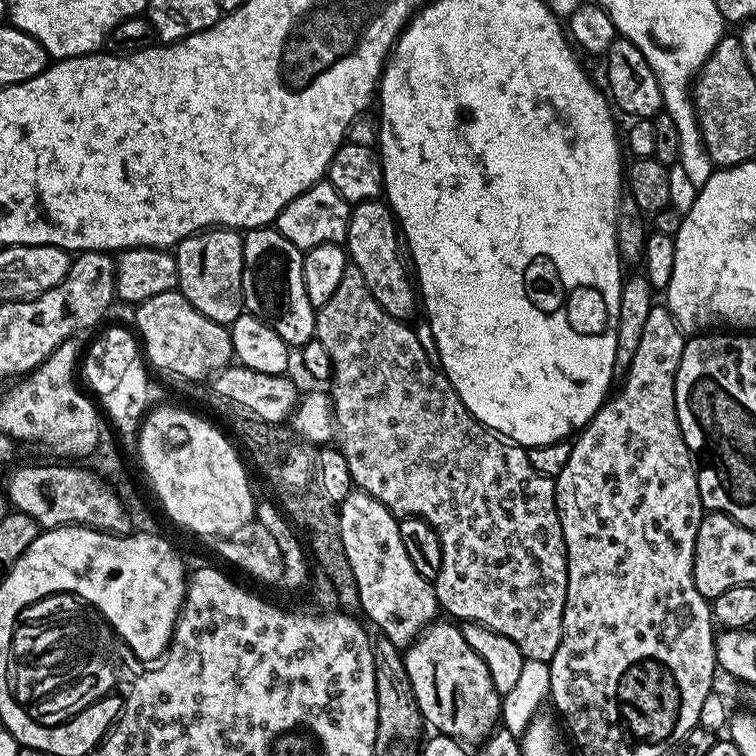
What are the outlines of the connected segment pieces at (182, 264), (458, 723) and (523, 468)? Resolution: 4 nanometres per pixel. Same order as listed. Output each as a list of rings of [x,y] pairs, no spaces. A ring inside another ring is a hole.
[[[210,228],[195,232],[192,236],[187,236],[175,245],[176,261],[178,262],[178,282],[179,291],[206,318],[214,322],[231,326],[231,324],[245,315],[244,295],[242,294],[242,270],[244,269],[244,238],[235,228]]]
[[[440,623],[429,624],[420,633],[420,637],[406,649],[404,652],[406,674],[410,678],[410,686],[414,690],[418,710],[424,715],[425,725],[439,735],[452,736],[465,745],[476,746],[496,731],[498,721],[501,719],[502,698],[498,690],[494,690],[494,682],[490,682],[490,670],[486,670],[486,662],[482,662],[482,658],[478,658],[478,654],[470,650],[470,642],[466,642],[463,631],[455,623]]]
[[[349,262],[346,270],[342,274],[342,282],[338,282],[338,287],[334,289],[334,294],[329,300],[319,308],[316,314],[316,335],[314,337],[318,342],[322,342],[322,346],[326,346],[326,354],[330,354],[330,362],[332,363],[332,375],[330,377],[330,399],[332,401],[332,418],[334,421],[335,431],[338,433],[338,447],[341,454],[346,458],[346,466],[350,466],[350,478],[353,485],[359,491],[370,494],[378,502],[382,502],[382,506],[386,506],[390,511],[396,513],[397,517],[407,518],[410,516],[418,516],[424,520],[433,530],[439,534],[442,542],[442,570],[437,574],[434,587],[436,597],[440,603],[441,609],[446,613],[449,612],[451,619],[456,622],[467,622],[469,624],[481,624],[483,628],[494,630],[498,634],[502,634],[506,638],[510,638],[510,642],[514,642],[514,646],[518,646],[518,650],[522,650],[525,660],[547,660],[554,658],[554,650],[558,650],[558,642],[562,642],[562,614],[566,606],[566,582],[568,581],[568,551],[566,550],[566,542],[562,534],[562,526],[560,525],[560,511],[556,509],[556,481],[553,477],[543,476],[538,474],[538,470],[534,470],[534,466],[530,466],[530,458],[527,451],[521,445],[512,443],[511,439],[505,438],[498,432],[492,431],[482,422],[478,422],[474,418],[474,414],[470,414],[470,410],[466,410],[466,406],[462,402],[462,398],[458,398],[458,394],[454,390],[454,386],[449,382],[447,376],[437,365],[431,364],[426,358],[426,350],[422,350],[422,342],[418,342],[416,337],[415,327],[409,326],[405,321],[395,320],[390,314],[386,314],[386,310],[382,310],[382,306],[378,306],[378,302],[374,302],[374,294],[370,294],[370,290],[366,286],[366,282],[362,278],[362,270],[358,270],[358,266],[354,266]]]

